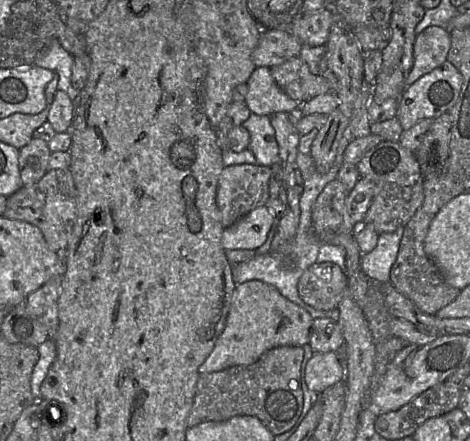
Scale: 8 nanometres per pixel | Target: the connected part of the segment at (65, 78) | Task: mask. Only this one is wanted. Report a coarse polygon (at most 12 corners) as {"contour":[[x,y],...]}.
{"contour":[[54,40],[34,62],[59,76],[57,88],[72,101],[73,56]]}

